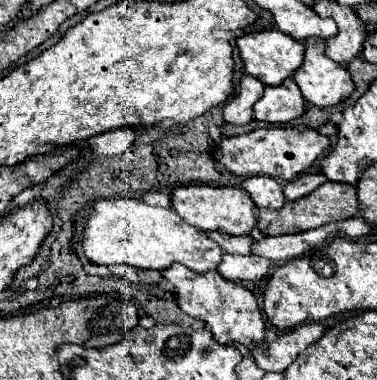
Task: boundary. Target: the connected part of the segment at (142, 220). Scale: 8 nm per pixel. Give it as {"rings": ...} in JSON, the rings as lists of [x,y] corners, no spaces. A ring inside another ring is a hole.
{"rings":[[[125,197],[99,199],[93,203],[81,235],[81,247],[85,257],[97,265],[125,263],[157,271],[171,263],[181,263],[195,273],[205,273],[209,269],[217,269],[223,255],[205,233],[199,233],[195,227],[185,223],[173,209],[153,207]]]}

